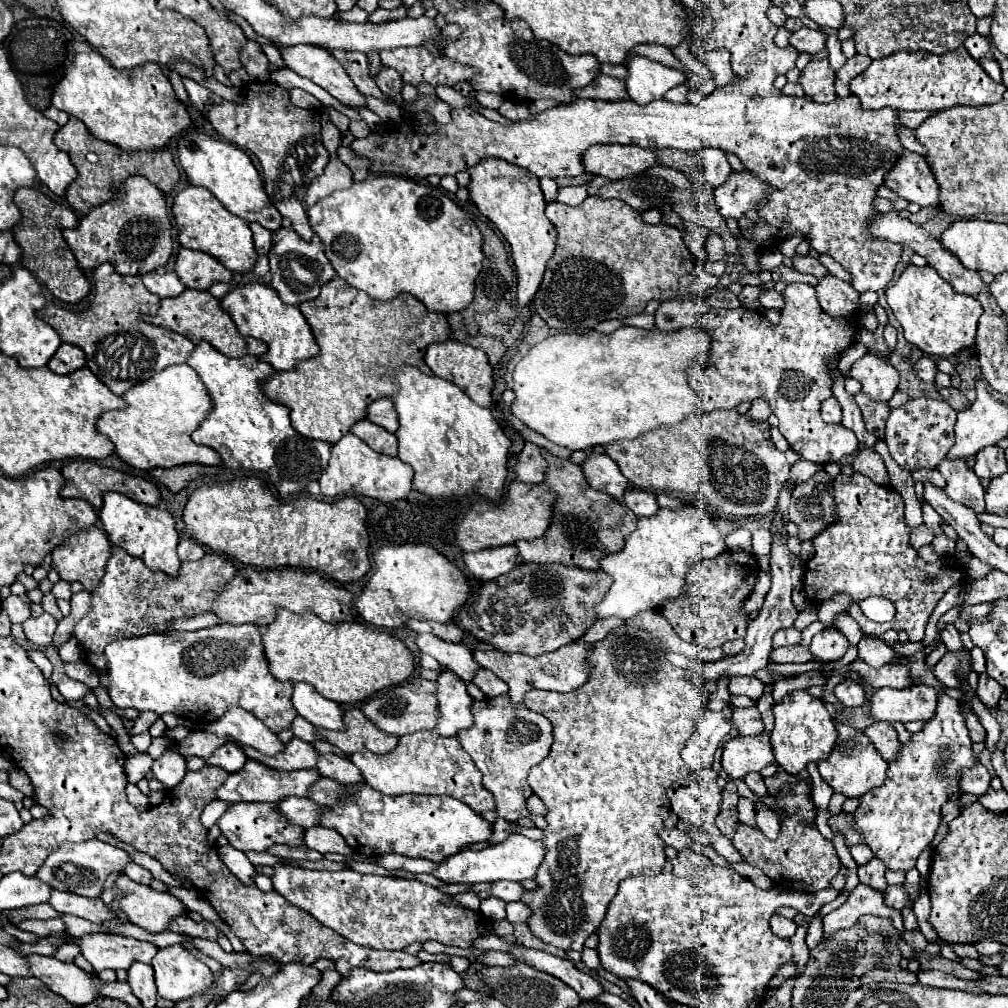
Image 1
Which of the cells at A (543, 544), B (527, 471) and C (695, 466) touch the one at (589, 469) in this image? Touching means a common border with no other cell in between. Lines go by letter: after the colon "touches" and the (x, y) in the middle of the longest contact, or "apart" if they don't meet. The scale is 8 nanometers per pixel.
A: touches (598, 489)
B: apart
C: touches (618, 468)

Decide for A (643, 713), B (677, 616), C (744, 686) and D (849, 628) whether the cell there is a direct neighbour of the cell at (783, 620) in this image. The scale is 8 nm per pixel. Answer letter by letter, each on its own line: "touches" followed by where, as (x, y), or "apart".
A: touches (698, 677)
B: touches (746, 628)
C: touches (741, 675)
D: apart

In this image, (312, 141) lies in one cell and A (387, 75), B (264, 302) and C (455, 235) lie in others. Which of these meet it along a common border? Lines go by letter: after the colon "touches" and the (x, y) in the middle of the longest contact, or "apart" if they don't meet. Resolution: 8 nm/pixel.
A: apart
B: apart
C: touches (308, 221)

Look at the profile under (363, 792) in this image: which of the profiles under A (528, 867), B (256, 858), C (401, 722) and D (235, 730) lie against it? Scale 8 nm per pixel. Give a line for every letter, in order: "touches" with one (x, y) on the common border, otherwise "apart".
A: touches (451, 854)
B: apart
C: apart
D: apart

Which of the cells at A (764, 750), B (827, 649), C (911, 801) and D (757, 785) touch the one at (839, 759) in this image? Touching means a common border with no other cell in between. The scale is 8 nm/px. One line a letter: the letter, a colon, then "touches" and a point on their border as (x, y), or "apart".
A: apart
B: apart
C: touches (878, 786)
D: apart

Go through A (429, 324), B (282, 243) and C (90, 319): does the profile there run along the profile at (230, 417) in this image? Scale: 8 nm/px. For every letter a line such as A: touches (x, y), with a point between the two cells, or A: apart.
A: touches (289, 413)
B: apart
C: touches (190, 354)

